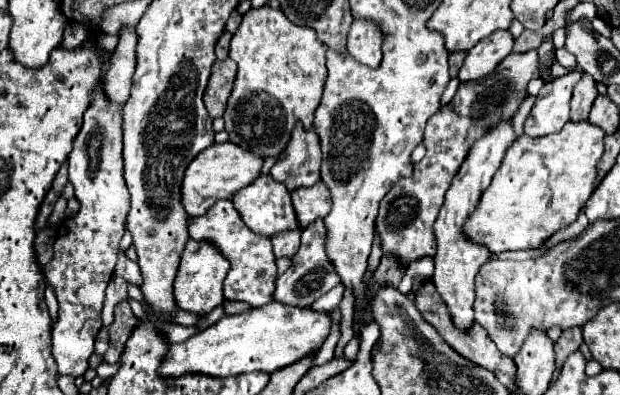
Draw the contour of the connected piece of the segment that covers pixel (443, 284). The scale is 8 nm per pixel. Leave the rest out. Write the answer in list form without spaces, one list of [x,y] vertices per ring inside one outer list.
[[[502,120],[496,126],[490,126],[490,130],[486,130],[486,134],[482,138],[478,138],[474,142],[474,146],[470,148],[466,160],[462,162],[458,174],[452,178],[452,184],[446,192],[446,200],[440,208],[440,214],[436,218],[434,224],[434,236],[436,236],[436,256],[434,256],[434,276],[432,282],[436,286],[436,290],[440,292],[440,296],[444,298],[454,324],[460,330],[466,330],[472,326],[474,322],[474,276],[478,274],[480,266],[484,262],[488,262],[490,252],[484,246],[474,246],[474,242],[468,242],[462,236],[462,226],[466,222],[466,218],[470,216],[470,212],[474,212],[478,198],[482,194],[482,190],[486,190],[492,182],[492,176],[496,174],[500,160],[504,158],[506,148],[516,140],[518,136],[512,130],[512,120]]]

